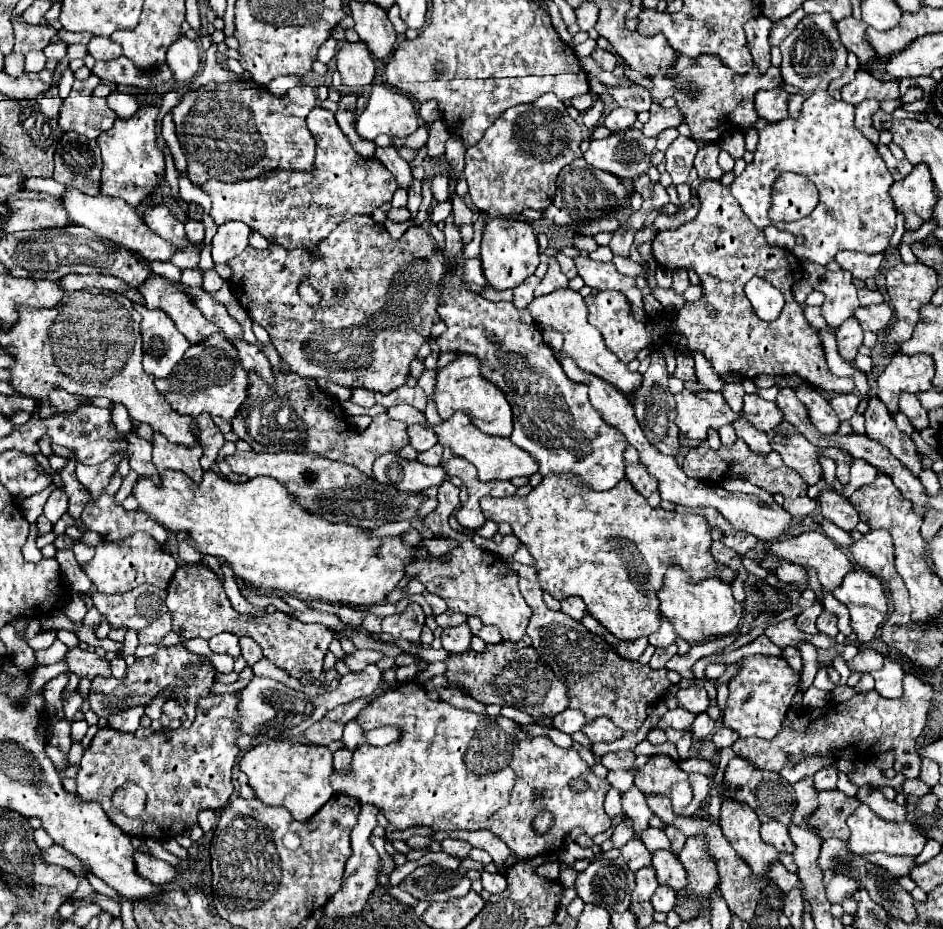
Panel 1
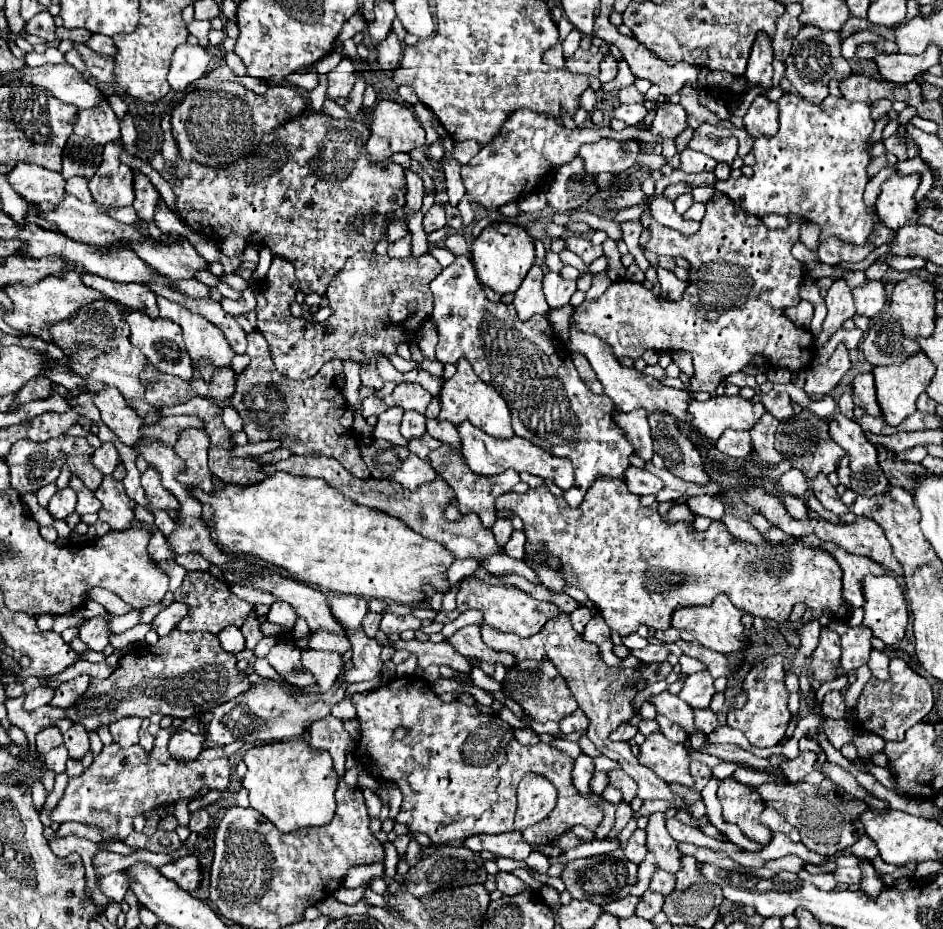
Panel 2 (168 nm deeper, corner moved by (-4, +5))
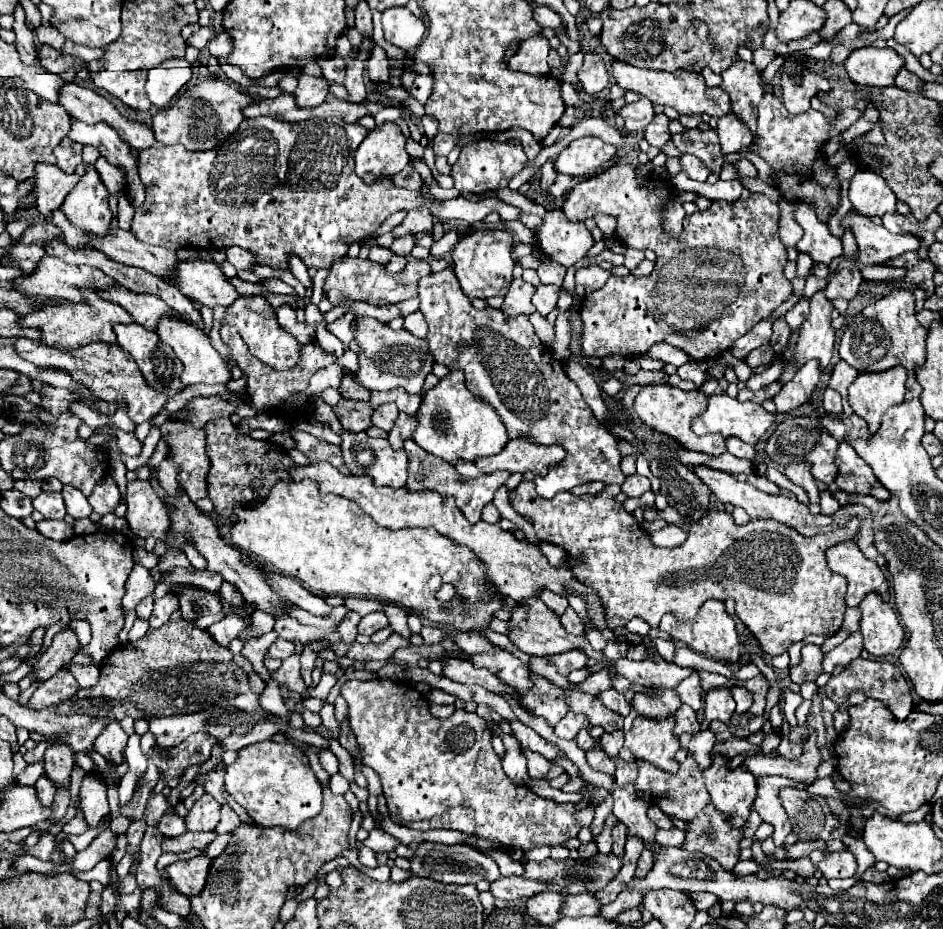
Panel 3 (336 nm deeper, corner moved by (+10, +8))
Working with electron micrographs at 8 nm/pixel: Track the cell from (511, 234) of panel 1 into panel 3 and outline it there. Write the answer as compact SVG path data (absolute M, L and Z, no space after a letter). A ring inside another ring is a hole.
M479 229L473 231L455 245L453 249L453 271L459 279L459 285L463 293L469 299L481 297L493 297L493 295L505 295L511 285L511 273L515 267L513 259L513 237L509 231L497 231L497 229Z

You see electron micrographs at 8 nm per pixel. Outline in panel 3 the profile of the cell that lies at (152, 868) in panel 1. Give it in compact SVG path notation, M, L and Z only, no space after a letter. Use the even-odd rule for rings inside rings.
M195 857L189 861L175 861L167 867L167 875L169 881L173 885L173 889L177 889L179 893L193 897L197 895L207 879L207 871L211 865L211 857Z

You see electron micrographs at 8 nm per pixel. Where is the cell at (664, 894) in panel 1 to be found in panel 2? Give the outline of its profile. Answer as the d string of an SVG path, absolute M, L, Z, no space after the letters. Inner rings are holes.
M657 870L655 876L651 876L651 884L649 884L649 890L653 892L659 892L663 896L671 894L671 890L675 888L675 876L669 874L669 872L663 872L663 870Z

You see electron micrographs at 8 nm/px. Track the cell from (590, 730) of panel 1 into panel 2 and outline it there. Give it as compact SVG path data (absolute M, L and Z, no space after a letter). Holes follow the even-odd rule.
M621 724L617 730L611 732L611 740L615 742L629 742L633 736L637 734L637 726L629 726L629 724Z

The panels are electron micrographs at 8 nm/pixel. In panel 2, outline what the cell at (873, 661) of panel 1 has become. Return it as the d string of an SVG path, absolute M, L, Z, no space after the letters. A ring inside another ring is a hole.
M855 626L849 628L843 636L841 636L841 666L845 670L855 670L863 664L867 664L869 652L871 652L871 638L873 632L867 626Z

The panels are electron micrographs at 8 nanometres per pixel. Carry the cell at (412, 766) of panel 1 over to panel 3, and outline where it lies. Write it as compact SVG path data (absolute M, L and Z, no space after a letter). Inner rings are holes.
M391 679L345 681L341 697L349 705L349 723L357 745L363 747L363 765L375 769L383 783L389 817L401 825L417 825L419 829L455 829L495 841L505 849L531 849L535 845L561 845L569 837L577 837L581 825L575 821L575 803L557 803L529 793L525 785L515 785L503 770L503 759L493 751L491 729L477 713L457 709L451 717L439 719L429 713L429 705L421 695Z

